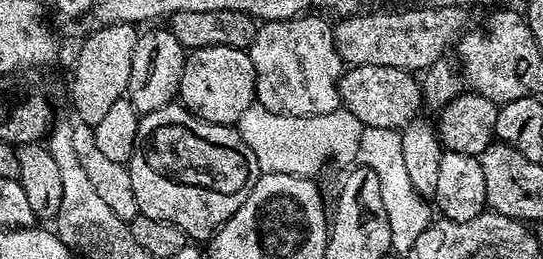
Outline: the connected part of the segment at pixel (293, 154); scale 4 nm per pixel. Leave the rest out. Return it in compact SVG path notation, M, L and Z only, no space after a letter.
M254 103L239 115L236 131L251 147L261 173L287 173L312 178L313 172L330 157L337 165L349 167L356 162L356 151L363 126L351 111L344 107L310 117L292 117L267 111L267 107Z

